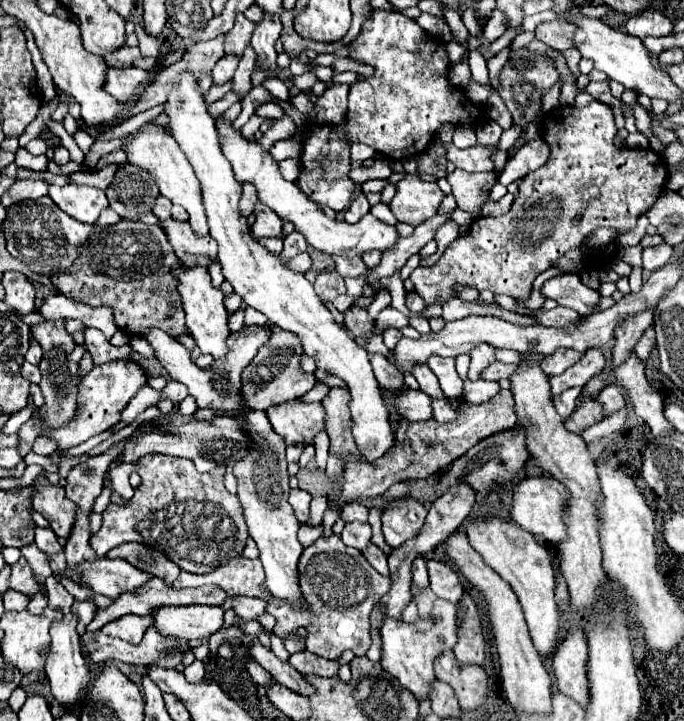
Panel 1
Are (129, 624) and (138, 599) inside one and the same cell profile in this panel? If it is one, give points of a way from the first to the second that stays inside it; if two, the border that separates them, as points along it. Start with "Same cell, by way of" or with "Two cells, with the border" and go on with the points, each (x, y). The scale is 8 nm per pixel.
Two cells, with the border (101, 630), (101, 628), (104, 625), (107, 625), (110, 621), (115, 621), (116, 619), (123, 617), (124, 615), (134, 614), (141, 616), (151, 616)

